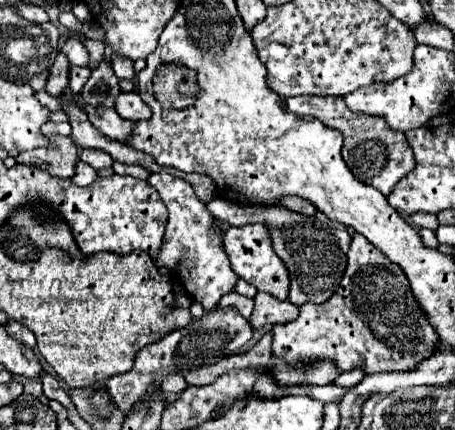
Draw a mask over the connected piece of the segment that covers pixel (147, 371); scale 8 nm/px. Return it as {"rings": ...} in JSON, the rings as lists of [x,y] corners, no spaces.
{"rings":[[[217,308],[213,312],[203,314],[199,320],[193,320],[189,326],[173,330],[159,342],[139,350],[135,358],[135,366],[125,374],[109,378],[107,390],[113,402],[117,404],[117,408],[123,414],[127,414],[133,408],[133,404],[139,398],[143,398],[143,394],[149,394],[155,390],[153,384],[159,384],[163,374],[171,374],[171,372],[187,374],[193,368],[215,364],[221,358],[239,352],[251,340],[251,334],[253,334],[251,324],[235,308]]]}

